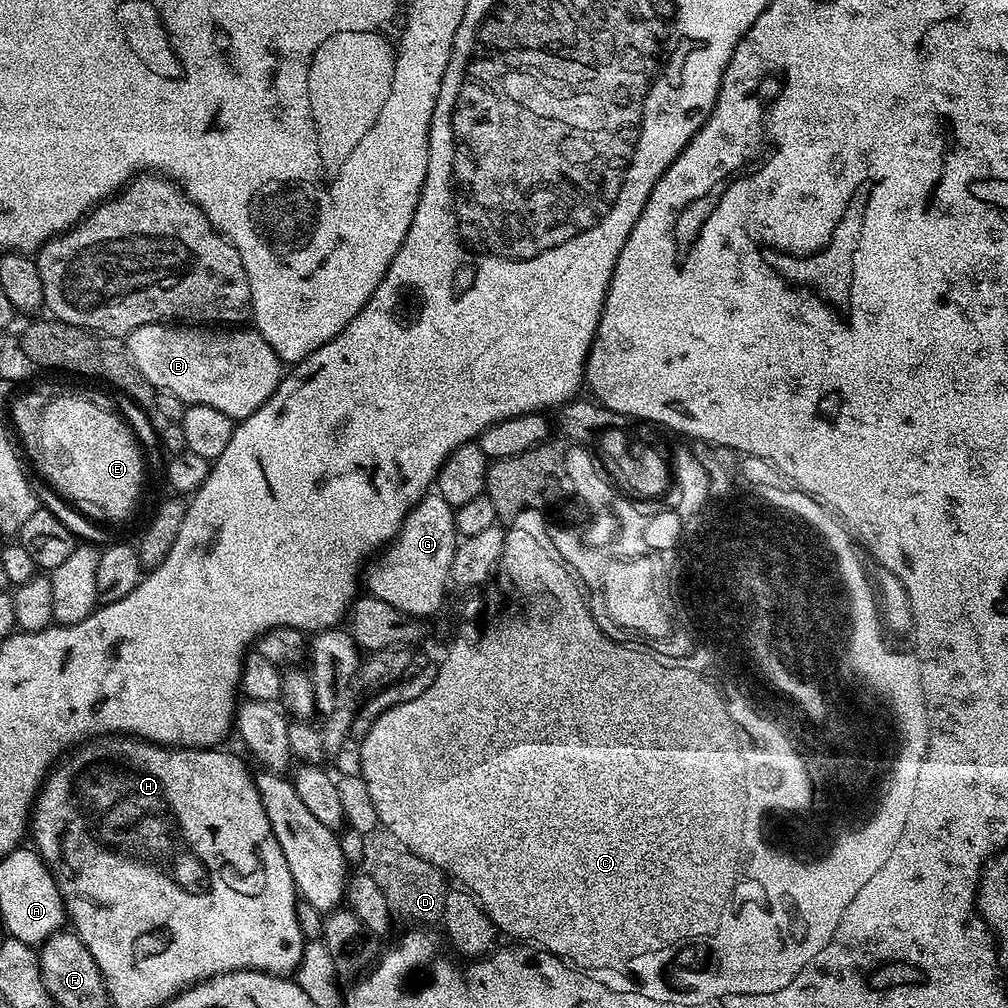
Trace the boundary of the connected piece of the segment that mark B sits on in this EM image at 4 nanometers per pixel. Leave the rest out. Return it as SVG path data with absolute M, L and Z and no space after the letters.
M161 322L138 326L126 338L128 357L138 366L138 370L158 390L170 390L170 394L178 394L185 406L201 404L214 406L214 410L222 410L233 422L245 420L258 406L274 394L280 385L282 362L278 358L275 347L268 337L252 326L181 326L176 322Z

